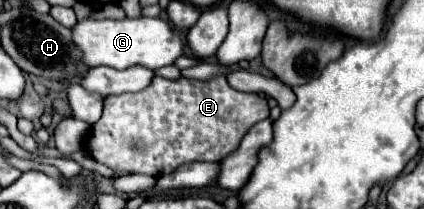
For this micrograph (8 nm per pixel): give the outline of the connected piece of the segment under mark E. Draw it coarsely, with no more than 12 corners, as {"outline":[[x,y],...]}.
{"outline":[[226,77],[110,95],[88,153],[168,175],[222,161],[270,115]]}

